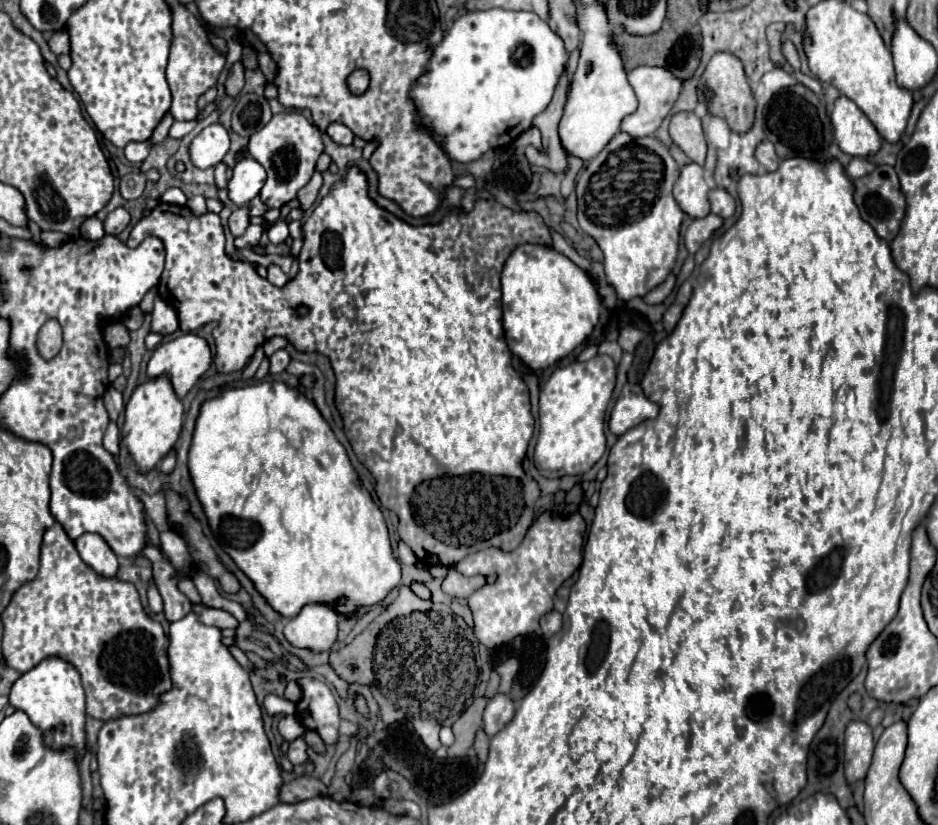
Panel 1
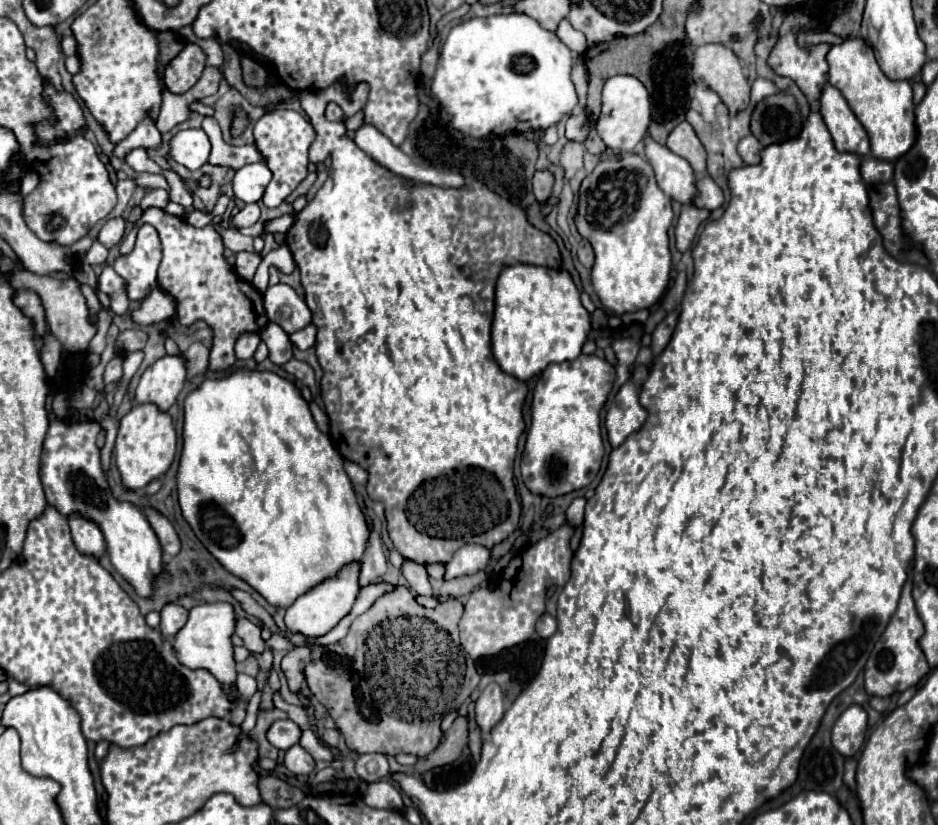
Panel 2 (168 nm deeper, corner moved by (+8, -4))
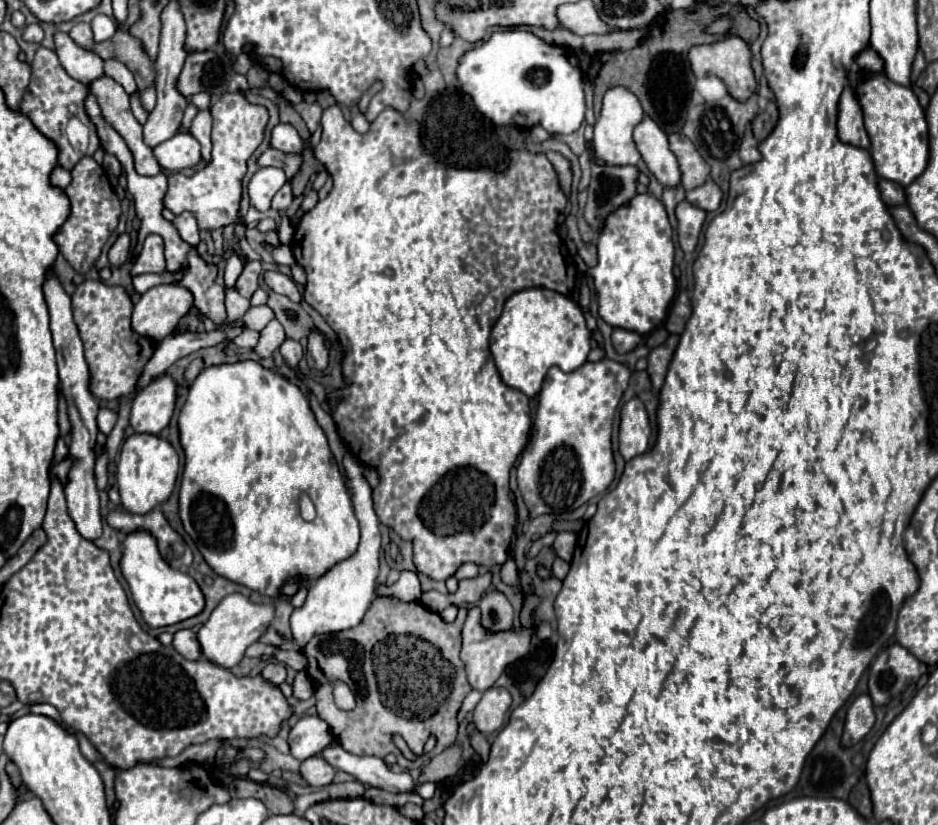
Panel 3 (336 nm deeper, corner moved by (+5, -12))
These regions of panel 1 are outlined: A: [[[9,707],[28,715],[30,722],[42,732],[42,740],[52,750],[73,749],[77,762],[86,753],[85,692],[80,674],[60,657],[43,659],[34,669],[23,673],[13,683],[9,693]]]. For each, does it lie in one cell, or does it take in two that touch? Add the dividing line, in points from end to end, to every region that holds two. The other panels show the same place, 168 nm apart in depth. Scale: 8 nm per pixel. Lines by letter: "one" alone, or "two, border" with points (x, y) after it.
A: one

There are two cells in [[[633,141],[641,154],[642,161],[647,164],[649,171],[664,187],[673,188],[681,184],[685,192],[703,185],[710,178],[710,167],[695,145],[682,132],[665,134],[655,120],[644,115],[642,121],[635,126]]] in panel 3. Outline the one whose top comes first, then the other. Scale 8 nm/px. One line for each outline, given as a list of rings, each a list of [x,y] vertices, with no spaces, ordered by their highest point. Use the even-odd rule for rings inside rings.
[[[644,115],[635,126],[633,141],[641,154],[642,161],[664,187],[673,188],[680,184],[681,172],[677,158],[671,151],[668,134],[665,134],[655,120]]]
[[[682,132],[668,134],[668,142],[677,158],[681,172],[680,184],[685,192],[703,185],[710,178],[710,167],[697,152],[695,145]]]

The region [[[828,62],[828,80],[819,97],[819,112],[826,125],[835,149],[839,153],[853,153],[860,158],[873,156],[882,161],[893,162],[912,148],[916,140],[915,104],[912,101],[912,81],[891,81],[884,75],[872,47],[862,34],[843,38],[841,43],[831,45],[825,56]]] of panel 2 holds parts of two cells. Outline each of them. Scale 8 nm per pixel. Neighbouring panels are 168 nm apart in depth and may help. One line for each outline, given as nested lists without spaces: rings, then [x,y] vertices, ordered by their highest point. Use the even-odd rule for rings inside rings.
[[[862,34],[843,38],[841,43],[831,45],[825,59],[829,65],[827,84],[843,93],[850,109],[864,126],[870,140],[870,155],[893,162],[908,152],[916,140],[912,81],[888,79]]]
[[[825,84],[819,97],[819,112],[839,153],[853,153],[862,159],[871,154],[866,130],[840,90]]]

